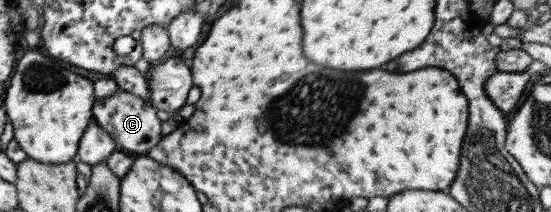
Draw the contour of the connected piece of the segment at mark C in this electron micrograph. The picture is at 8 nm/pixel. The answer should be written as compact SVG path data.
M117 90L108 98L94 100L90 112L94 124L107 132L116 145L136 155L148 153L161 140L161 122L156 117L156 110L149 101L144 101L128 92Z

